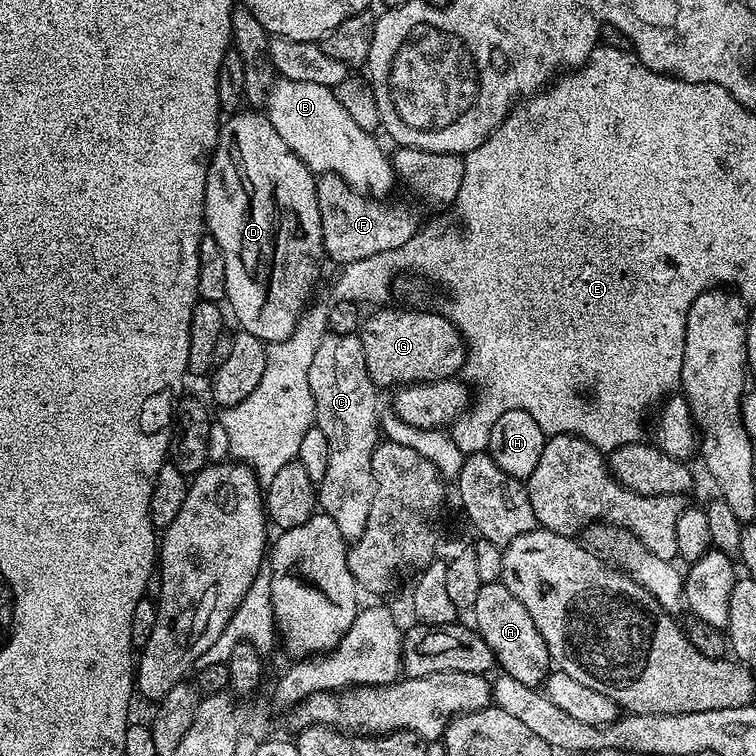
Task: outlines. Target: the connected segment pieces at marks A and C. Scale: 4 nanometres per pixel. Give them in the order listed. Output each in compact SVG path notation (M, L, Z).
M499 582L481 584L478 590L478 598L472 603L470 615L473 616L474 627L477 634L490 646L495 663L500 664L505 673L523 684L540 686L547 681L550 675L550 657L548 644L542 638L538 626L534 626L534 620L530 614L526 614L526 606L522 606L506 590L506 586Z
M326 334L314 354L314 362L310 365L310 394L314 398L316 419L314 427L322 432L328 447L326 474L318 482L318 508L330 518L334 518L334 526L338 526L345 541L357 540L366 524L366 514L372 501L372 455L376 445L382 440L382 420L376 417L376 383L366 370L366 354L362 350L359 335L334 336Z

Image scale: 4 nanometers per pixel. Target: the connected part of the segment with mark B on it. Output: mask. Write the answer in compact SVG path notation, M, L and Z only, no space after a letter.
M277 79L268 92L266 115L269 124L278 130L282 142L314 174L329 172L342 178L356 192L380 194L388 192L398 177L392 168L389 153L373 133L362 130L354 118L346 114L342 102L338 102L335 91L314 82L290 82Z

